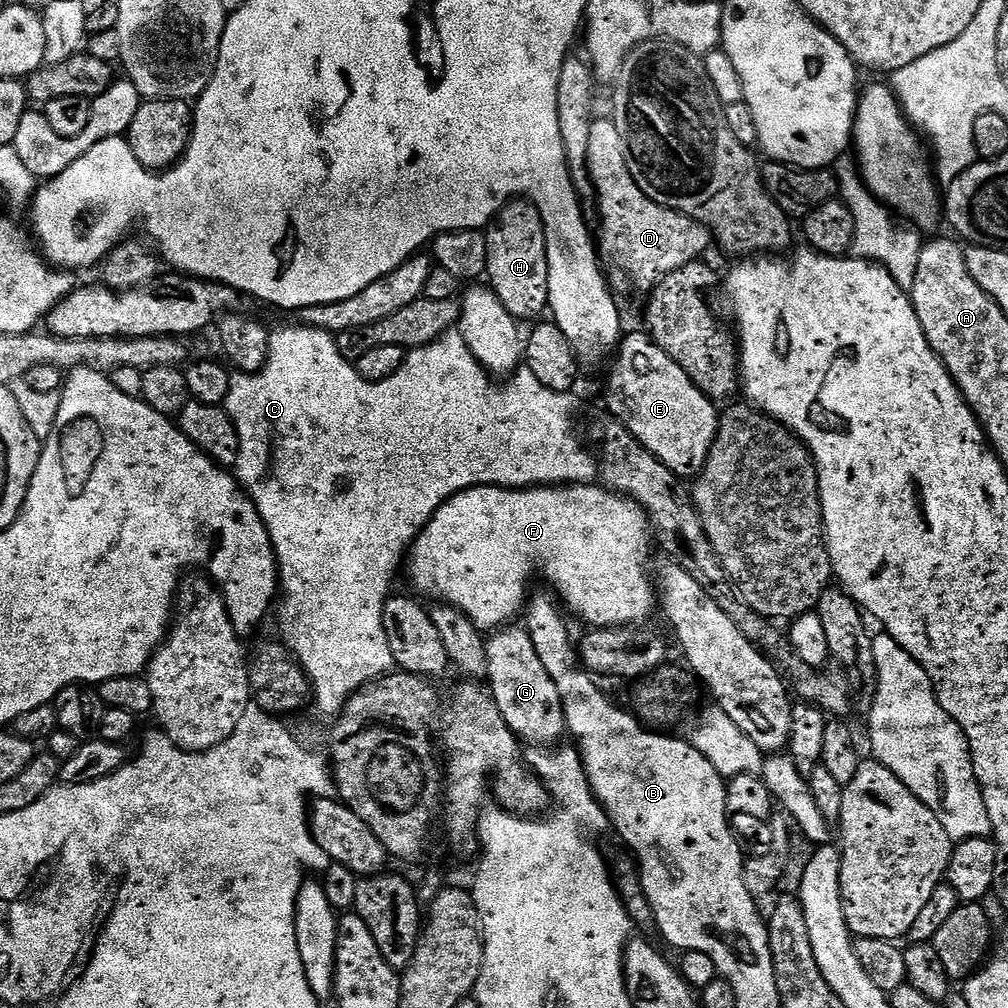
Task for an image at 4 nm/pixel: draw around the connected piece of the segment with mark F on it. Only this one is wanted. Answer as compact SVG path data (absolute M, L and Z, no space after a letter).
M599 483L570 484L567 486L539 486L529 488L502 488L494 485L478 485L466 489L450 499L430 518L430 522L420 531L410 549L410 559L406 564L406 572L412 575L412 584L421 592L419 595L432 596L436 592L437 601L452 604L462 610L482 630L499 630L511 625L516 615L525 611L530 599L528 583L535 578L536 572L544 572L544 576L553 584L555 595L562 601L569 613L573 612L580 620L585 620L593 629L622 627L624 625L643 625L658 608L658 592L654 580L648 577L648 547L654 544L654 529L649 523L648 515L643 510L637 511L636 521L624 532L624 507L629 507L628 497L612 491Z

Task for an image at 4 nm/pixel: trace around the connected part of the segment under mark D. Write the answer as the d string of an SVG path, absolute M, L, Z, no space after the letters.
M610 118L593 119L590 126L590 150L588 151L588 179L592 181L594 205L600 211L600 232L598 228L598 252L605 261L617 264L630 279L636 280L636 288L643 294L651 293L660 281L665 280L672 272L685 268L688 264L697 263L700 256L710 245L710 233L705 224L691 220L680 212L663 208L651 200L634 182L626 166L626 154L622 138L618 135L618 126Z

